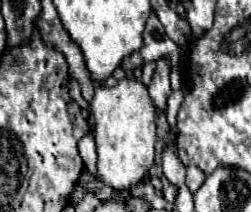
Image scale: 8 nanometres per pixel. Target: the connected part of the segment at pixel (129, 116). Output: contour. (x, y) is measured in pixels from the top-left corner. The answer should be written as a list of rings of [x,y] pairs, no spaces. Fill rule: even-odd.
[[[121,79],[115,87],[95,89],[91,101],[91,113],[95,117],[95,141],[97,141],[97,175],[105,185],[113,189],[129,189],[139,183],[155,159],[155,107],[147,87],[135,79]]]

